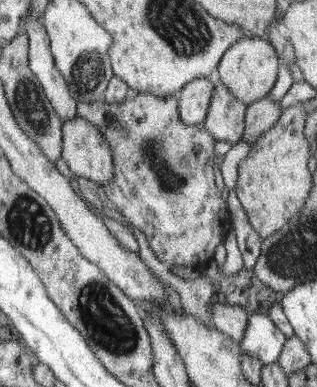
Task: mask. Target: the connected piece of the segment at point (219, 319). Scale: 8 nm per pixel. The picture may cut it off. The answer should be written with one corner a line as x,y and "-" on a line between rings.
212,302
213,327
232,341
240,344
244,339
249,314
240,305
229,305
227,302

